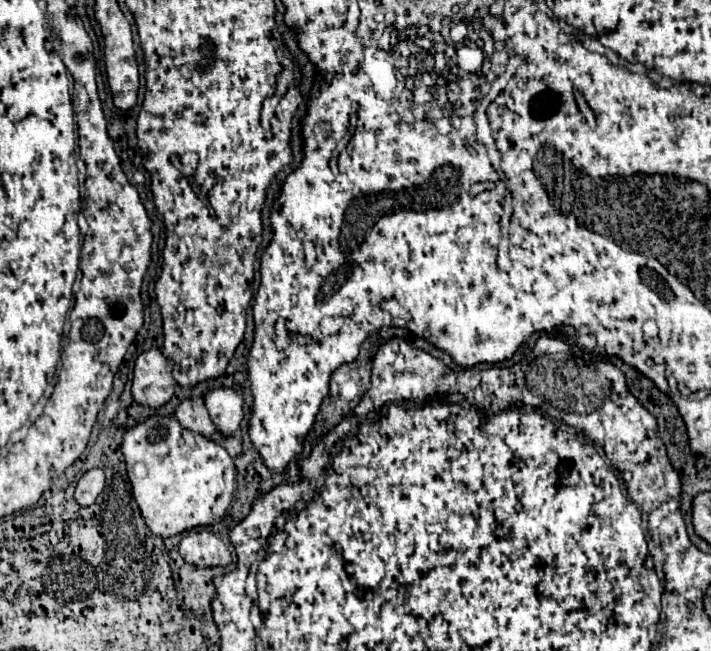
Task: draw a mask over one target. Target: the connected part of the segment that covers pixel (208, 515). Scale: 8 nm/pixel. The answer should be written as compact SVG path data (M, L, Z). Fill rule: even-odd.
M154 414L146 418L144 422L136 424L134 428L126 430L122 438L122 454L126 460L128 480L132 484L132 494L140 506L140 512L144 516L144 522L148 528L158 536L174 536L184 530L192 530L198 526L208 526L218 522L226 508L232 502L234 494L234 460L228 456L228 452L218 446L216 442L196 434L196 444L190 446L182 438L182 426L174 416L162 416Z

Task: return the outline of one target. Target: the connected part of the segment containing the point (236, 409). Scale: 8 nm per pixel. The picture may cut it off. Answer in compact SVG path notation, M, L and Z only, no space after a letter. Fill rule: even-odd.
M212 388L204 394L212 422L224 432L234 434L244 418L244 398L234 388Z

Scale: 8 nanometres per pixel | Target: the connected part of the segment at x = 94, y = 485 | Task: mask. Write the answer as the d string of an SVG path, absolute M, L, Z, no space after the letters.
M88 470L76 486L76 502L80 506L90 506L98 498L98 494L104 490L104 472L102 470Z

